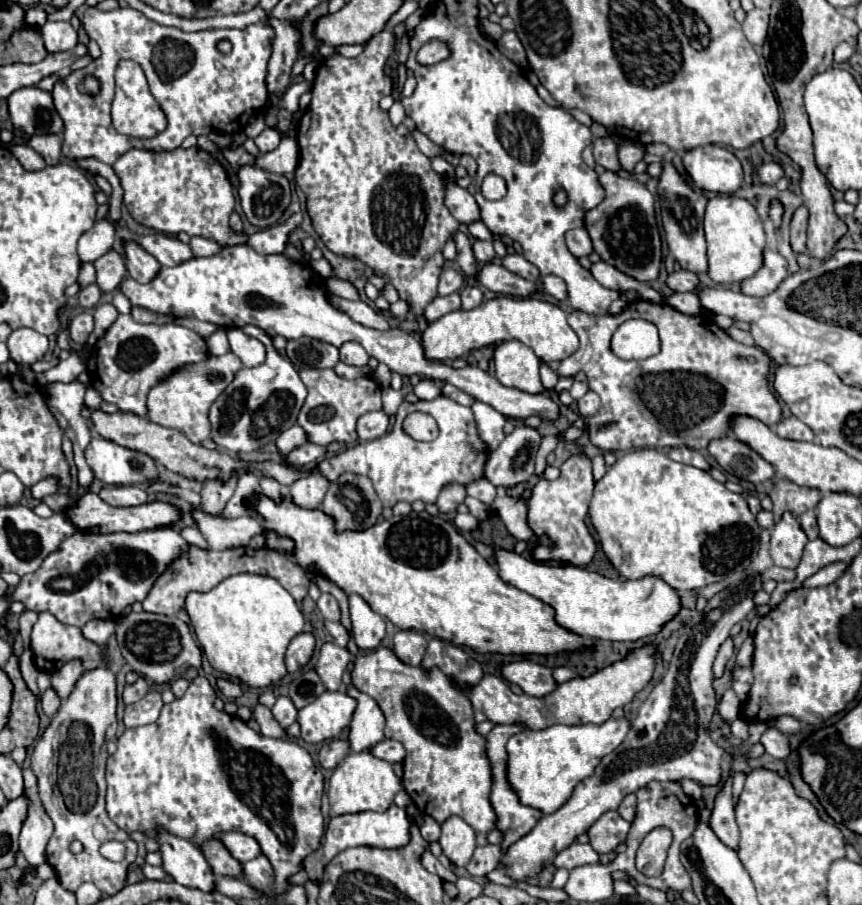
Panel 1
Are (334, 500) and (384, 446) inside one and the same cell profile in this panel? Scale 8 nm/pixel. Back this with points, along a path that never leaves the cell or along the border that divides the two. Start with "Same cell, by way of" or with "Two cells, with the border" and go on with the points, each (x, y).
Two cells, with the border (332, 484), (343, 473), (348, 472), (368, 477), (373, 482), (373, 487), (384, 507)

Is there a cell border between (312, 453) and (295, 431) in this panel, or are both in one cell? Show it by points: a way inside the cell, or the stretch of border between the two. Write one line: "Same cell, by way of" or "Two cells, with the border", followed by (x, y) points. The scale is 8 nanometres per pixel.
Two cells, with the border (281, 456), (289, 454), (291, 451), (293, 451), (293, 449), (300, 447), (302, 444), (305, 444), (308, 440)

